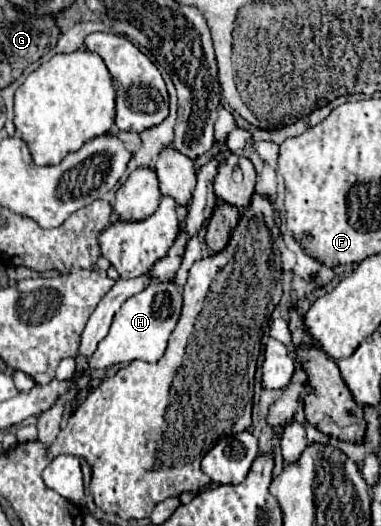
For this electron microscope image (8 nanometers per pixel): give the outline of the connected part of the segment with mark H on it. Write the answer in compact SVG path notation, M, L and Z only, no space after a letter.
M156 282L146 286L146 290L128 298L122 304L122 308L114 314L110 332L92 354L90 366L108 368L114 364L128 364L132 360L158 362L180 318L180 310L182 310L182 288L178 288L174 282Z

